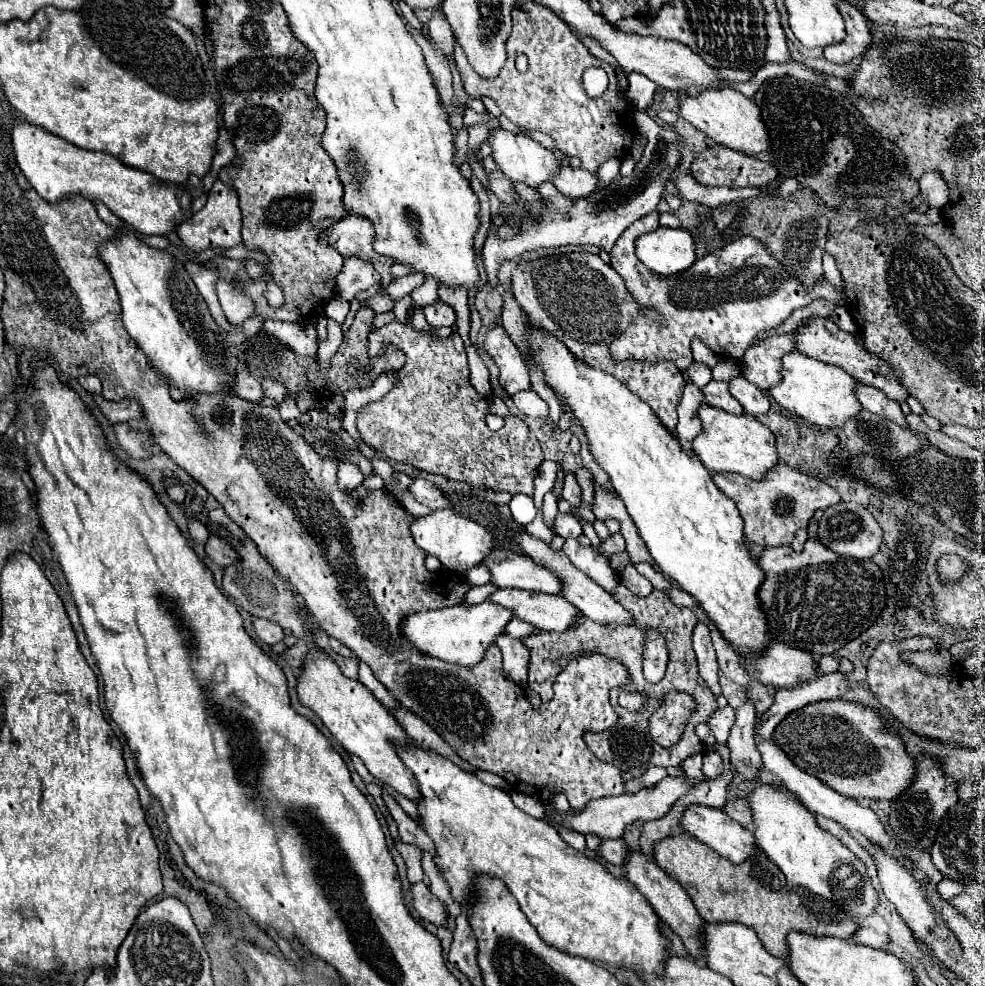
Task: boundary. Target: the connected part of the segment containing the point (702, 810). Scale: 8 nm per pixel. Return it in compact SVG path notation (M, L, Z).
M688 805L680 817L680 829L732 863L742 863L756 851L754 837L740 823L714 807Z

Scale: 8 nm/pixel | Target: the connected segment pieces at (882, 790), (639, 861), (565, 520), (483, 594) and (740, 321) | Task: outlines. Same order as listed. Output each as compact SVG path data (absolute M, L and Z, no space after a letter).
M820 701L808 703L800 711L792 711L776 727L774 743L808 775L828 783L834 791L852 799L894 799L914 777L914 759L906 753L900 737L884 729L884 719L878 711L848 703L848 701Z
M630 847L630 853L626 857L626 863L624 863L624 873L626 873L626 879L646 897L646 901L654 907L656 915L676 933L680 935L680 939L684 941L686 949L698 957L700 955L700 931L702 931L702 925L704 925L704 919L698 915L696 907L692 907L692 901L690 897L686 895L686 891L680 887L680 883L676 883L676 879L672 879L652 857L644 855L640 851L640 847Z
M558 513L556 519L554 519L554 523L552 523L552 527L554 527L554 533L560 535L560 537L564 537L564 539L582 535L580 523L572 515L566 515L566 513Z
M491 583L474 587L466 593L462 604L471 606L482 603L497 590L498 588L495 585L492 585Z
M655 210L632 223L626 229L626 237L618 239L610 251L610 265L624 279L626 289L632 297L644 305L654 307L664 315L664 327L652 327L646 319L640 319L636 327L626 329L616 343L610 345L610 355L614 361L672 361L680 371L692 365L690 341L700 337L718 357L728 357L740 361L744 351L756 341L762 331L776 329L784 319L792 315L794 309L808 305L814 299L828 299L832 303L846 301L844 291L834 291L826 281L820 281L812 291L806 291L800 281L790 277L784 267L770 257L770 253L752 237L738 237L736 241L724 245L722 249L696 259L684 273L664 277L648 271L634 253L634 241L642 233L659 227L660 213Z

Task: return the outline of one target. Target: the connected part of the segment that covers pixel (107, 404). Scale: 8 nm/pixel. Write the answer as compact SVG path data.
M92 395L92 399L98 405L100 413L104 413L104 417L110 423L124 423L130 419L142 419L140 405L136 401L122 399L120 403L112 403L112 401L106 401L102 395Z

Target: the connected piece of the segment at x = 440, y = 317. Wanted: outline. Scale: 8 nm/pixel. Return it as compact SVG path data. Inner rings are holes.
M445 303L428 305L423 309L425 319L431 327L451 327L454 324L454 310Z

